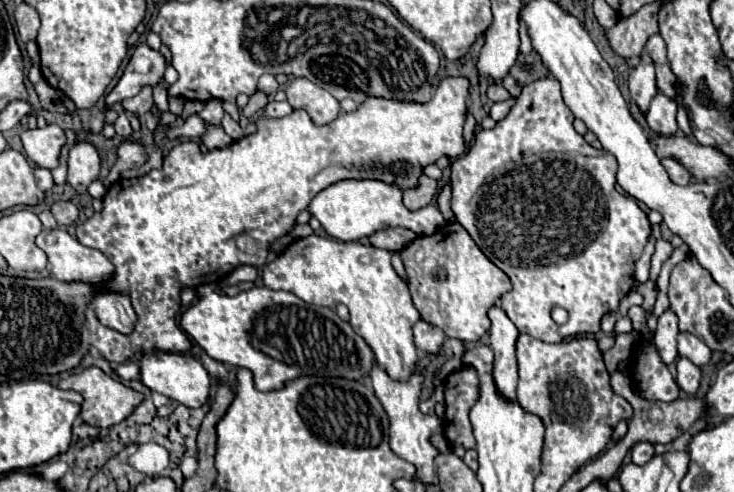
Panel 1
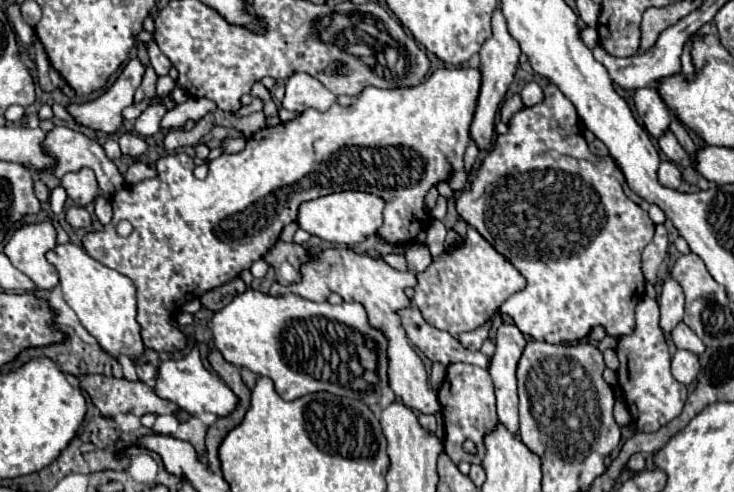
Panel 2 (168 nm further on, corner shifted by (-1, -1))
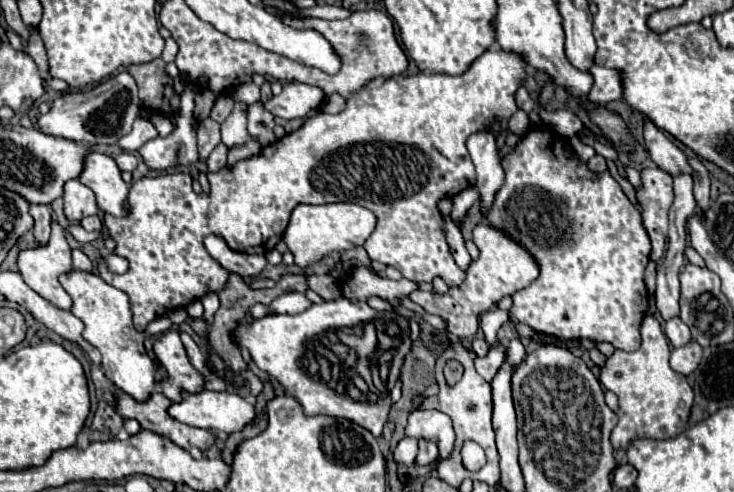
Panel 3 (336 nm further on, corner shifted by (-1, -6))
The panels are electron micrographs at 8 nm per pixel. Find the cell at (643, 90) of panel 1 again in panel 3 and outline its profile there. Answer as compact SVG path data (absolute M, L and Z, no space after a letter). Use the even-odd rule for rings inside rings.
M648 118L644 126L644 142L646 142L646 150L650 158L660 170L668 172L670 176L692 174L686 154L662 130L658 130Z

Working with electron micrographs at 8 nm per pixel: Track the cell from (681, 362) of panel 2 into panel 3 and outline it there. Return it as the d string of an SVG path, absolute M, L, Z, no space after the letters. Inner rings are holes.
M688 342L688 346L680 346L672 350L670 356L670 366L674 372L688 376L690 372L694 372L698 368L702 360L702 346L698 342Z

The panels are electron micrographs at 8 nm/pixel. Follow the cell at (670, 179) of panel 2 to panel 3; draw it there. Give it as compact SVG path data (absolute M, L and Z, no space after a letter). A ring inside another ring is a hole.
M646 168L640 172L642 186L636 190L636 200L642 208L642 224L652 242L652 260L660 260L666 250L669 209L674 200L672 176L660 168Z

